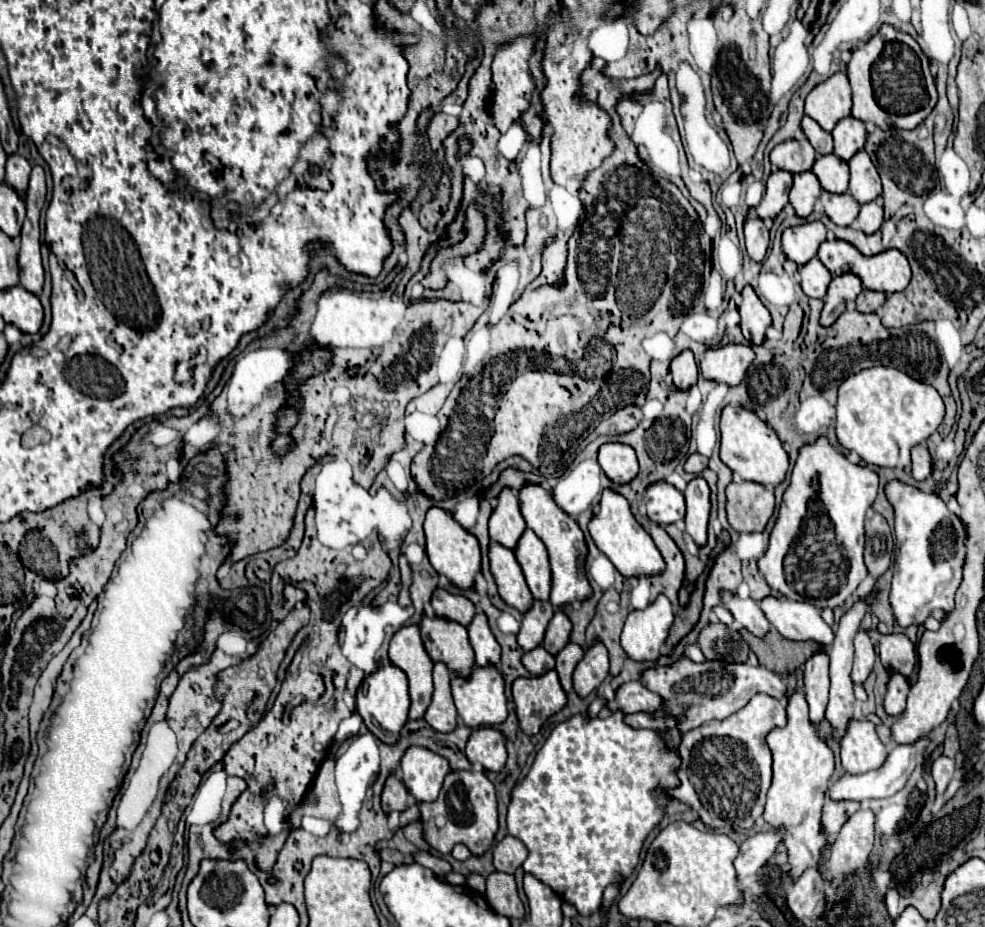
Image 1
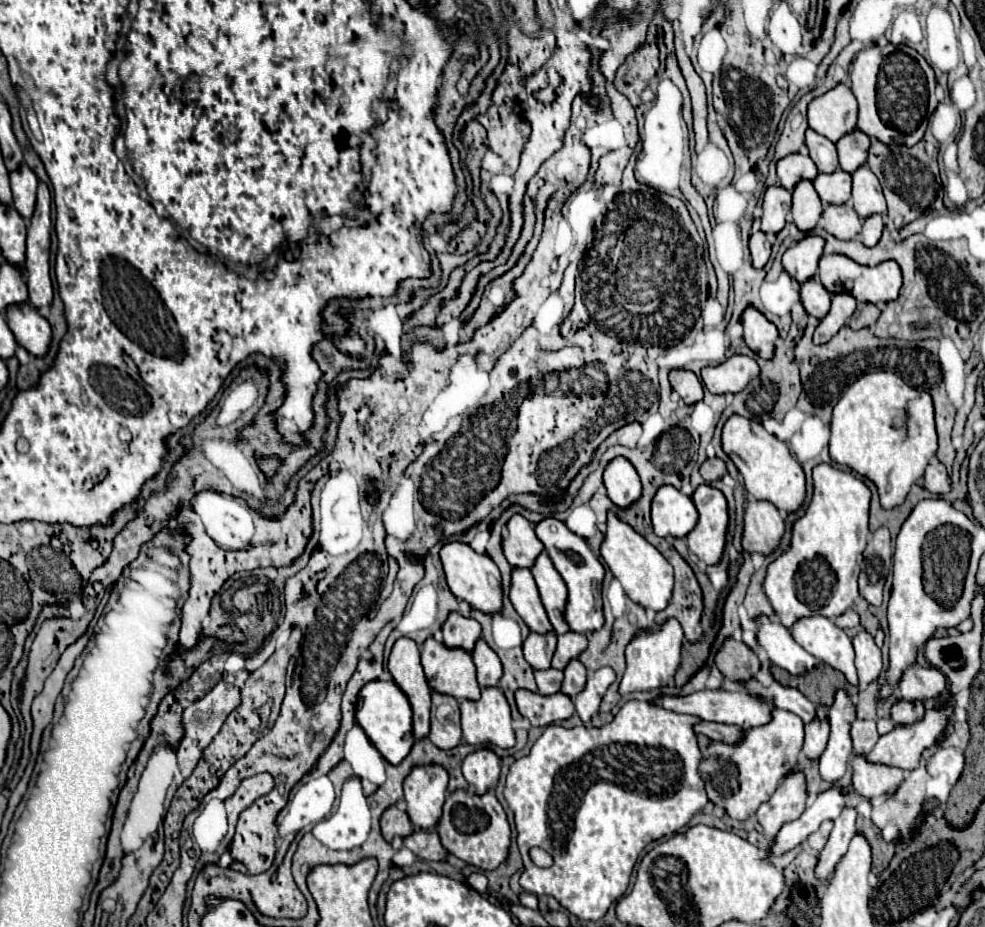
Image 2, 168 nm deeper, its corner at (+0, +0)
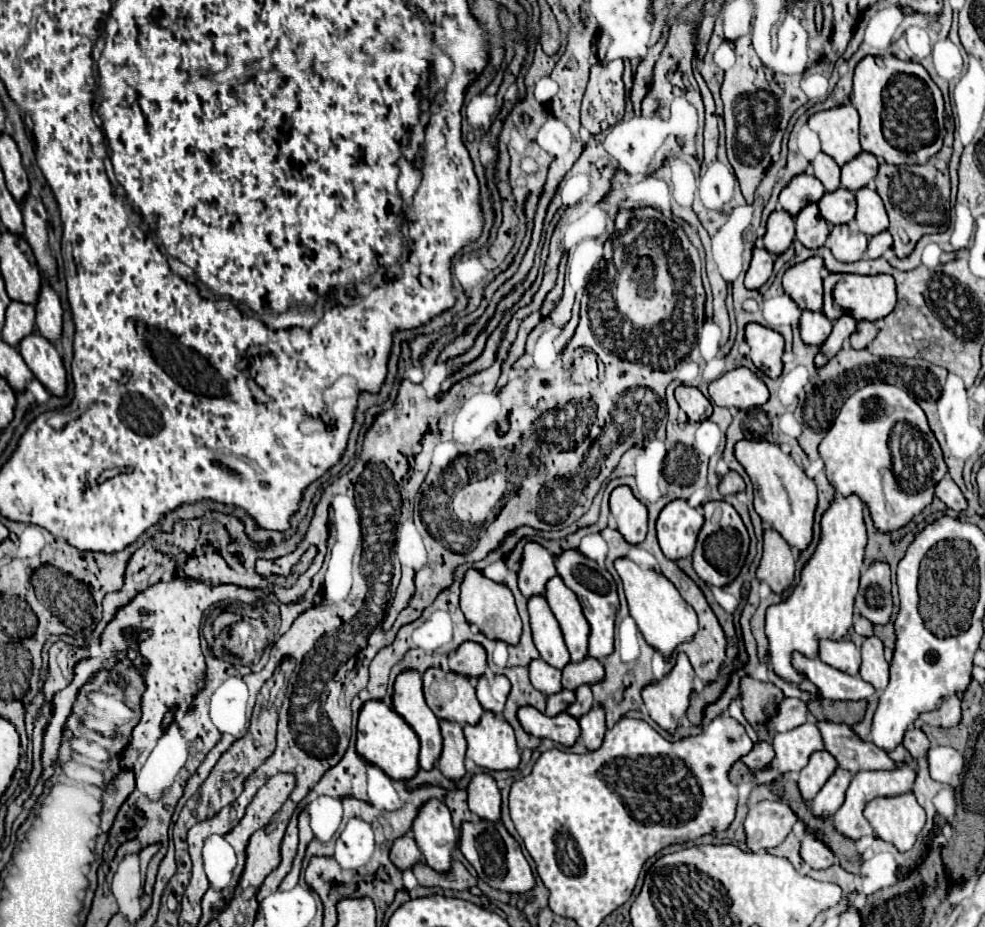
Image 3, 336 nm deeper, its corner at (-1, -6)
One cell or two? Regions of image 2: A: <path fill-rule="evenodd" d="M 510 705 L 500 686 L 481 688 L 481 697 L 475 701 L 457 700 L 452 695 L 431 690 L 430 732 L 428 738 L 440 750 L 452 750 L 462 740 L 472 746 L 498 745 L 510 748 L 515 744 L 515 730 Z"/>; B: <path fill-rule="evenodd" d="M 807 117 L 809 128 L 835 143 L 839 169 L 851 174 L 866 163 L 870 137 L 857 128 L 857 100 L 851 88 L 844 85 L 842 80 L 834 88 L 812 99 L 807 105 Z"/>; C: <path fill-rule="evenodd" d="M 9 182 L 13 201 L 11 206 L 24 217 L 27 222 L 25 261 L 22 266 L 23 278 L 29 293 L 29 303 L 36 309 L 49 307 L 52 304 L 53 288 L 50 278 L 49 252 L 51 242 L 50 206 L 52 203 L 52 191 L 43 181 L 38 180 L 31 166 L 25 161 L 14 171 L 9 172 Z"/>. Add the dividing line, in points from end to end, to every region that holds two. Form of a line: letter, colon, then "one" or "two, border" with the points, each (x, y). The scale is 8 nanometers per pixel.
A: two, border (459, 700), (460, 729), (463, 739)
B: two, border (857, 128), (844, 134), (835, 143)
C: two, border (39, 181), (36, 186), (34, 209), (26, 221)

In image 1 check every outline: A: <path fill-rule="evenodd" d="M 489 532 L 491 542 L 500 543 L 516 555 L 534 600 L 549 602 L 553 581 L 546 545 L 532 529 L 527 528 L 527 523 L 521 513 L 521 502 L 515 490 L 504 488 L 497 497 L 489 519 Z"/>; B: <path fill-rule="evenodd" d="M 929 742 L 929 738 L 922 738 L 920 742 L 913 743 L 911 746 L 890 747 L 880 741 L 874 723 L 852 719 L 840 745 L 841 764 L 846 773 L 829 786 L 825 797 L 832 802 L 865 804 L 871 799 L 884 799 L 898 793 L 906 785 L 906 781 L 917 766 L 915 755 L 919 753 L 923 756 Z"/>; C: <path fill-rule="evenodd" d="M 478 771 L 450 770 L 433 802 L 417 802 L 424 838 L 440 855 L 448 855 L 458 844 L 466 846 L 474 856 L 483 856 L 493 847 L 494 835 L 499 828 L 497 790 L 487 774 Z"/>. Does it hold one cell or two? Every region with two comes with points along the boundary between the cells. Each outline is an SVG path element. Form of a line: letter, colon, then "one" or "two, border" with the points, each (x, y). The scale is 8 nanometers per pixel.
A: two, border (527, 529), (522, 533), (514, 551)
B: two, border (891, 747), (886, 760), (881, 766), (863, 773), (846, 773)
C: one

